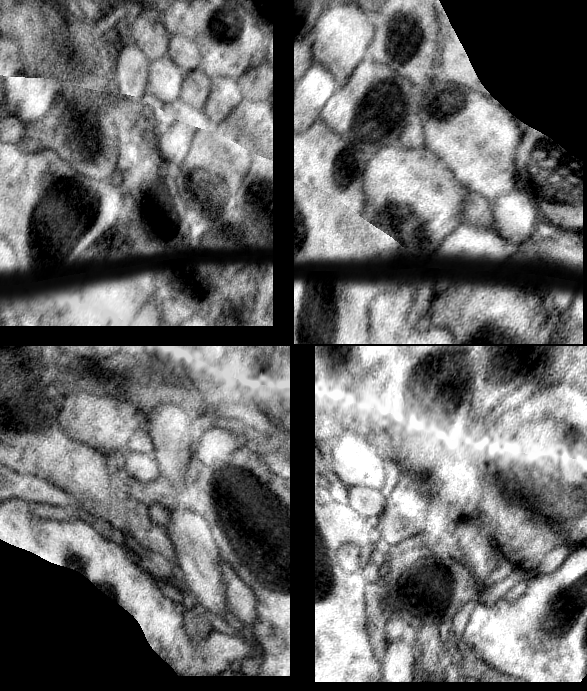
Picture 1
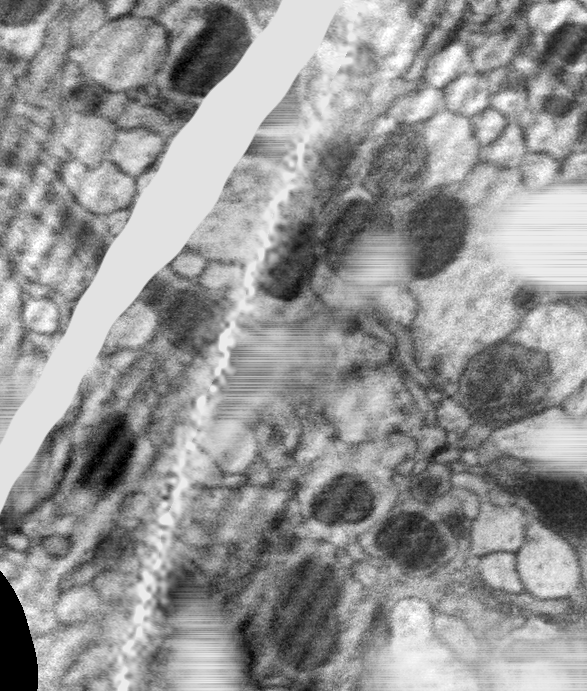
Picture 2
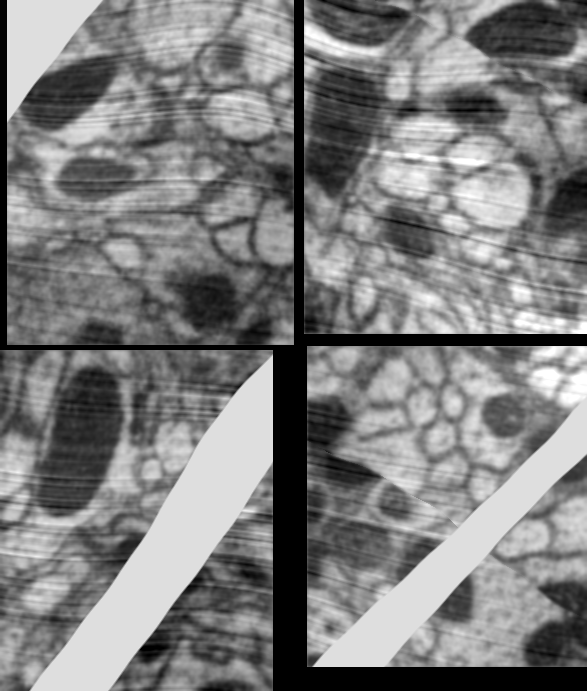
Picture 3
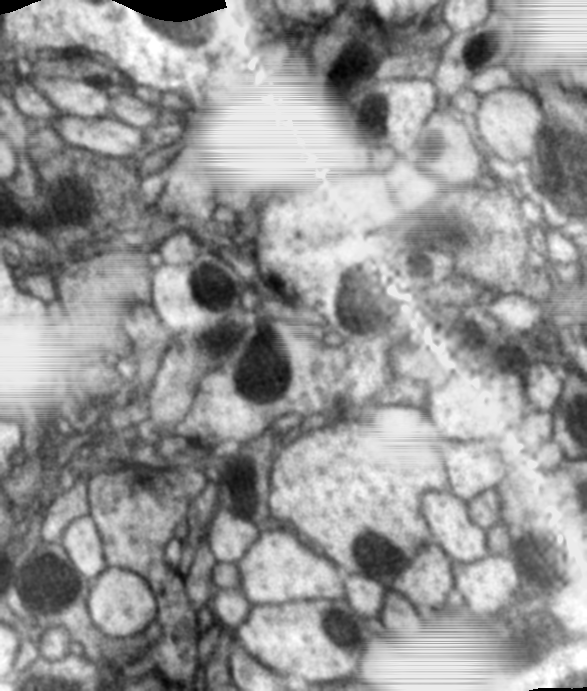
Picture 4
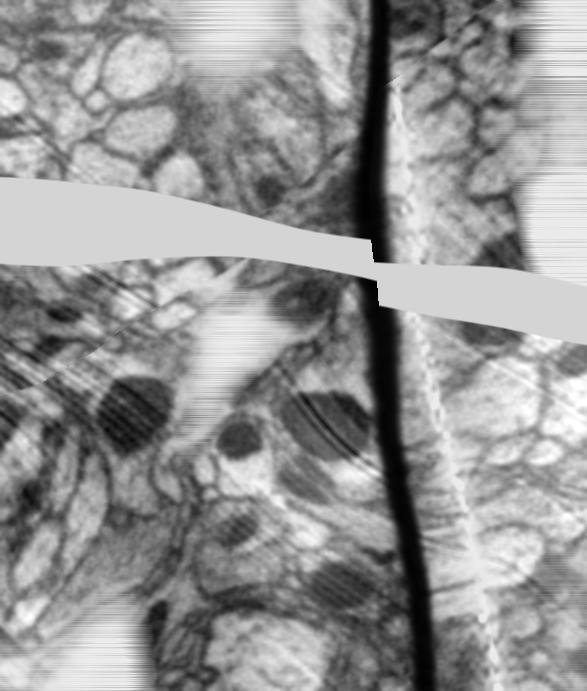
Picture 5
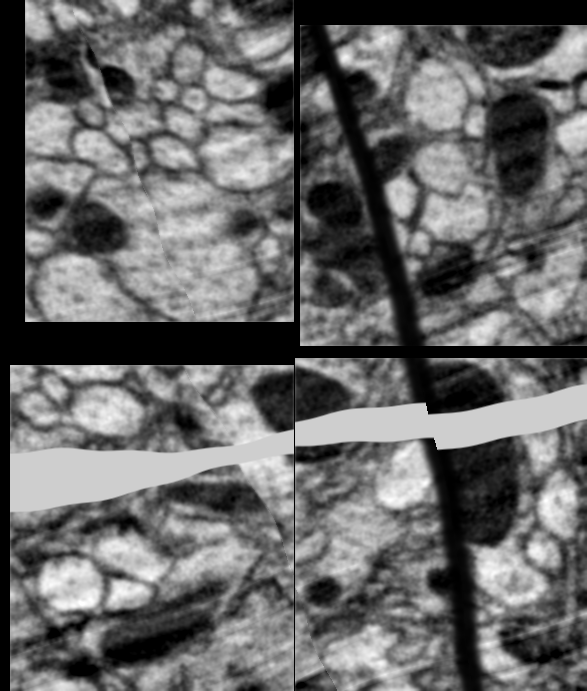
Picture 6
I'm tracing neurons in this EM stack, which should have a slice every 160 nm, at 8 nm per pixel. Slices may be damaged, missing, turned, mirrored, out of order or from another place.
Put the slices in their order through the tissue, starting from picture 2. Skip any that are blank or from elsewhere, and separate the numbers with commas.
2, 1, 3, 6, 5, 4

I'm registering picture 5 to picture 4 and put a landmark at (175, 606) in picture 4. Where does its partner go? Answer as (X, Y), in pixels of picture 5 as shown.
(520, 505)

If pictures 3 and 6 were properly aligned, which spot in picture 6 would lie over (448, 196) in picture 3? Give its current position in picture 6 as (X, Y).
(410, 237)

